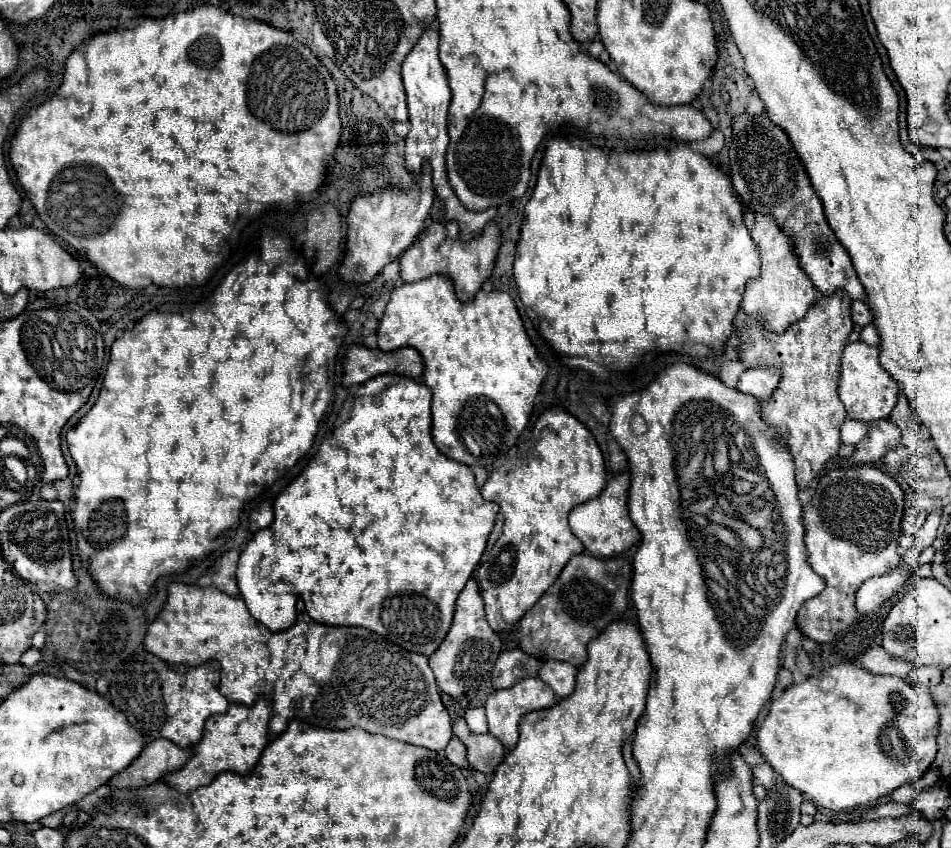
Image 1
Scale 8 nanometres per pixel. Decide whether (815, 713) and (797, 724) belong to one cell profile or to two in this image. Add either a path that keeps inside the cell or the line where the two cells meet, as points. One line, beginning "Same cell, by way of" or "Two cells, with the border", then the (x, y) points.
Same cell, by way of (802, 725)

